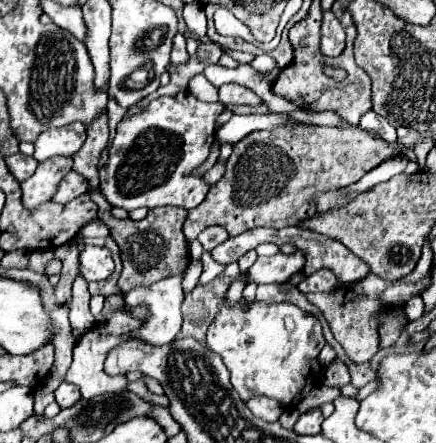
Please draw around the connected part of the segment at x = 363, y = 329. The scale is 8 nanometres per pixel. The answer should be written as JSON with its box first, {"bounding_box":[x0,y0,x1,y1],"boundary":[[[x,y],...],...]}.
{"bounding_box":[307,273,385,363],"boundary":[[[371,273],[361,283],[355,283],[353,287],[349,287],[347,293],[343,289],[337,289],[331,295],[329,293],[309,293],[307,295],[307,299],[323,311],[333,337],[339,341],[339,345],[345,349],[345,353],[357,363],[369,361],[379,349],[379,333],[377,333],[375,313],[379,313],[379,309],[381,309],[379,295],[383,291],[385,291],[385,281]]]}

